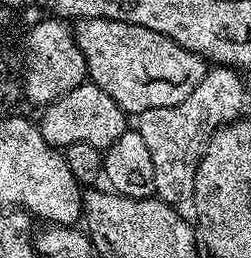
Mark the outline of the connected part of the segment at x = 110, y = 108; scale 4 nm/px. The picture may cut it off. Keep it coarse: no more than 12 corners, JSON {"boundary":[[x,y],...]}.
{"boundary":[[79,84],[47,105],[42,138],[103,150],[130,128],[106,90]]}

